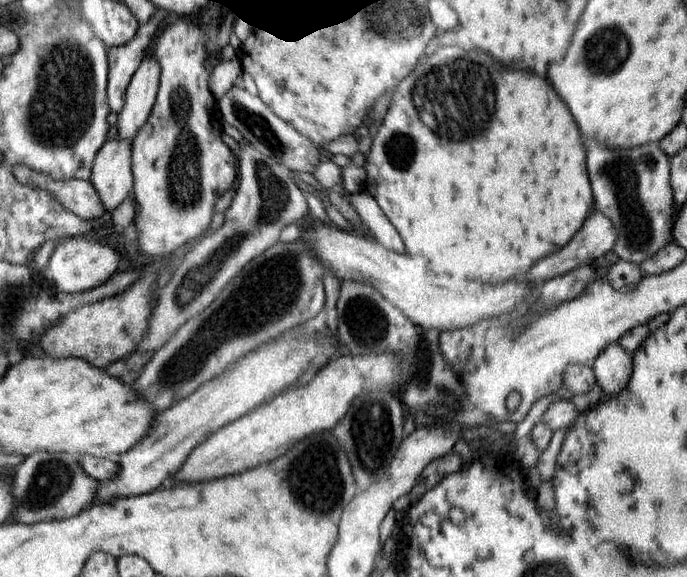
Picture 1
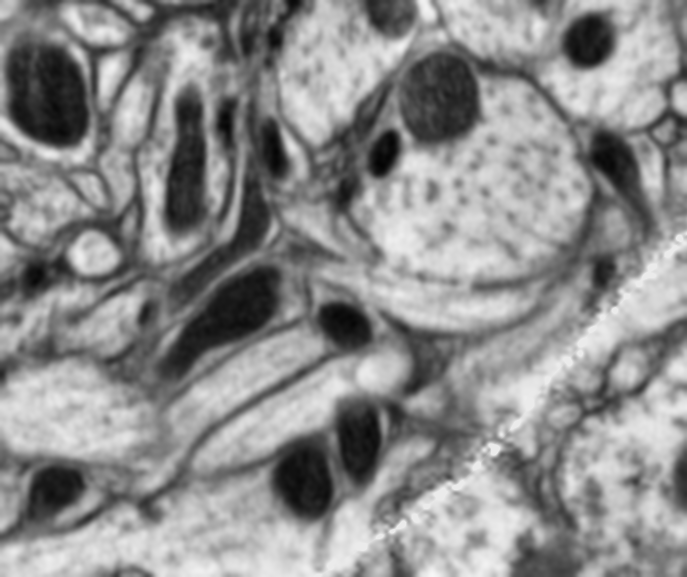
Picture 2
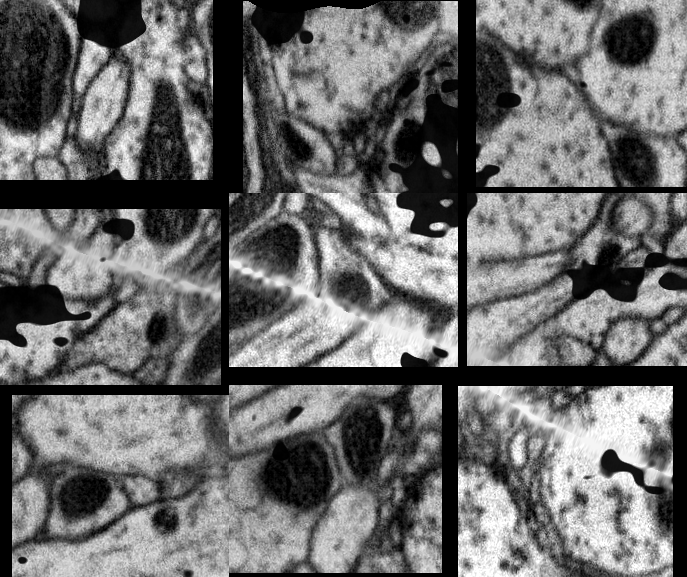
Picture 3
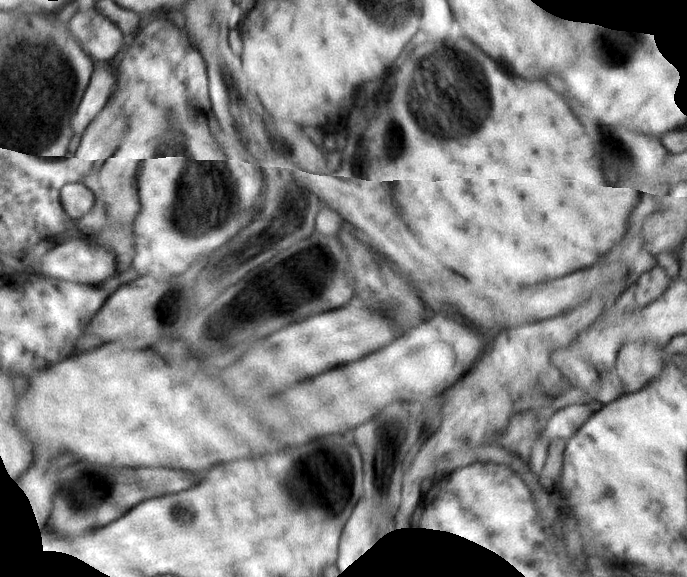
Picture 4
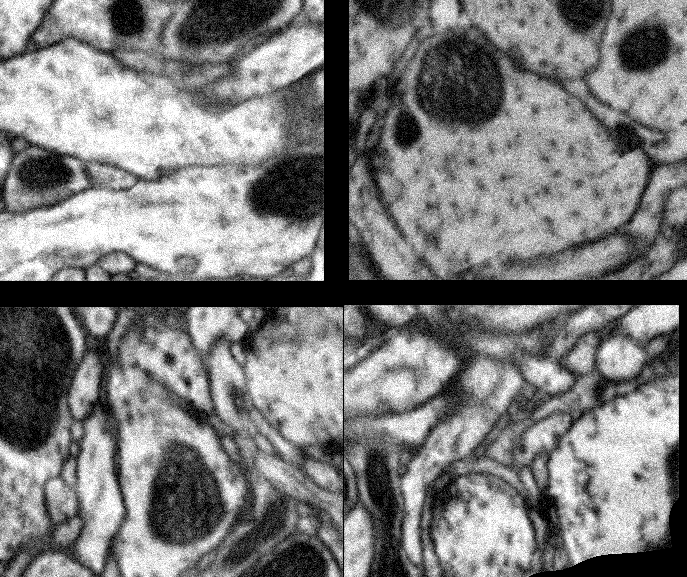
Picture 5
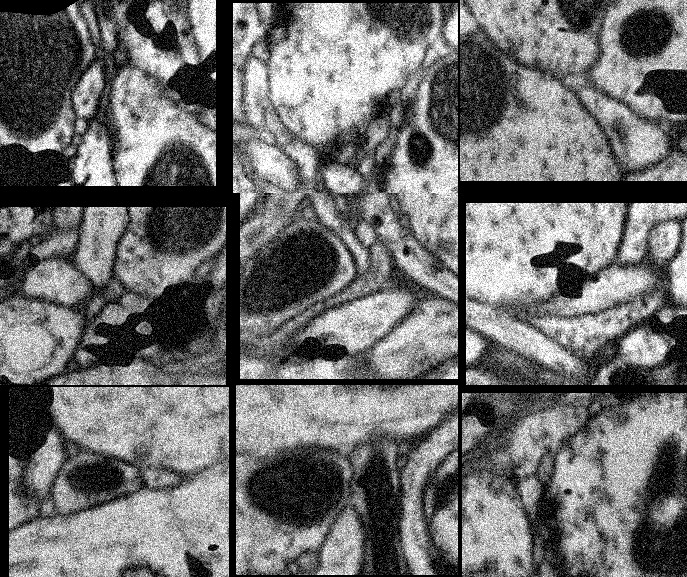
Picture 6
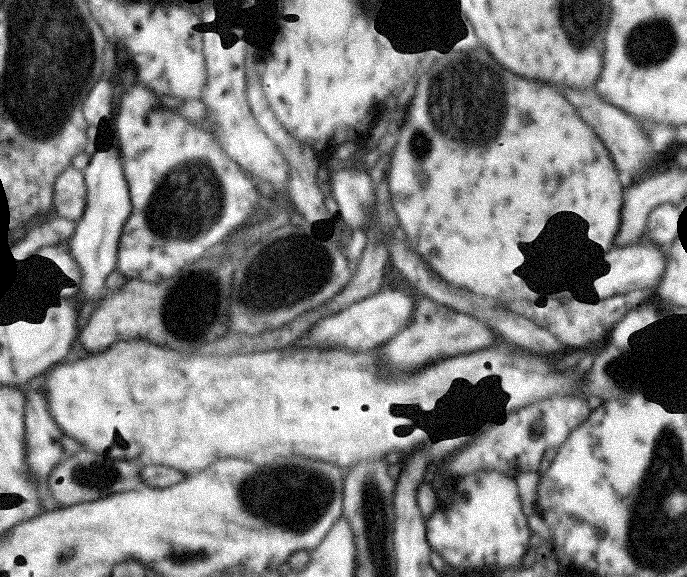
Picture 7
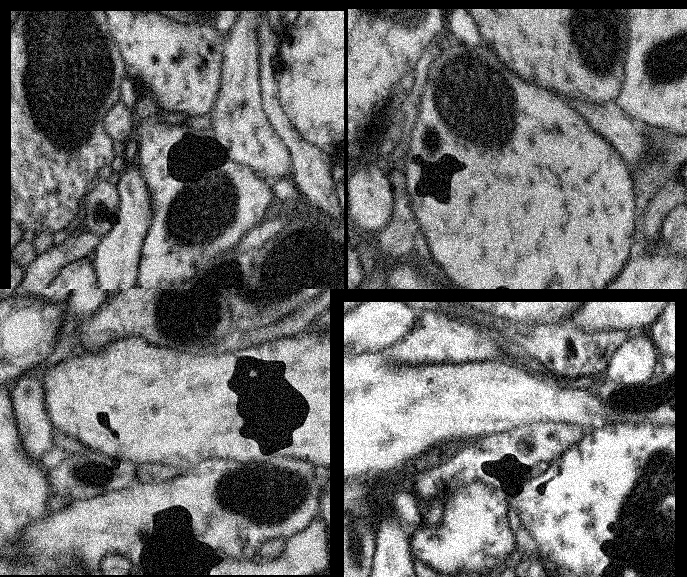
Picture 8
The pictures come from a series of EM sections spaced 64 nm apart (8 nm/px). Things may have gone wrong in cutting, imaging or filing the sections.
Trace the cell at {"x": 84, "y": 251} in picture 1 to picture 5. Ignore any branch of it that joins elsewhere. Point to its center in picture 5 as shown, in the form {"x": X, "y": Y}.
{"x": 55, "y": 574}

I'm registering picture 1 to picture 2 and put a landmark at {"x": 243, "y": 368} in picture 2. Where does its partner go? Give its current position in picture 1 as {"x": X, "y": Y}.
{"x": 262, "y": 365}

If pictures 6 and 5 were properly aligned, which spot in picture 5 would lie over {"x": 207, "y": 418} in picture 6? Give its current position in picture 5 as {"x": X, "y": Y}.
{"x": 168, "y": 129}

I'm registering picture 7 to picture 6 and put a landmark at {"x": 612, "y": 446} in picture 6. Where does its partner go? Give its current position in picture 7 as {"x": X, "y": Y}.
{"x": 609, "y": 438}

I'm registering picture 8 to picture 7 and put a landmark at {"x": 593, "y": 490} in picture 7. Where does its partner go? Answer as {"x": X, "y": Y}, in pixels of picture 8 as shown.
{"x": 581, "y": 495}

